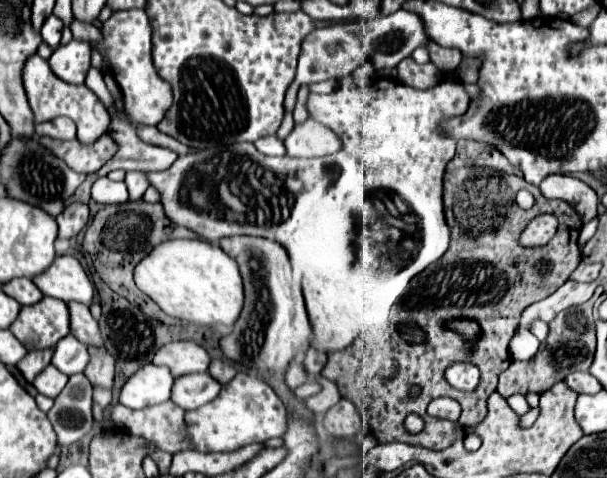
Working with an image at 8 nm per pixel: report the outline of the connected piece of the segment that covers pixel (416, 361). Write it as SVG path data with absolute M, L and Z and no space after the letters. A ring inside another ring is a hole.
M461 168L445 174L445 216L451 226L451 246L445 252L445 258L437 260L425 268L409 284L407 294L397 302L391 314L391 360L397 362L401 370L401 384L369 384L373 372L365 374L365 396L363 396L363 418L367 420L371 432L379 444L405 442L417 444L429 450L445 450L457 438L463 438L467 428L477 426L485 420L487 398L495 392L497 380L503 370L509 368L509 342L519 328L521 312L537 300L547 298L557 288L561 288L571 272L581 262L577 248L577 232L581 216L565 200L549 200L533 184L527 184L523 178L505 174L493 168ZM521 188L529 188L535 194L535 206L531 210L521 210L515 202L515 194ZM551 212L559 218L559 230L555 238L543 248L521 248L519 234L523 232L527 220L537 214ZM537 260L553 260L553 270L547 276L535 272ZM449 318L473 318L481 324L483 334L471 352L461 350L461 338L443 328L443 322ZM457 362L475 362L481 370L479 388L473 394L455 390L445 380L445 370ZM413 384L421 386L419 398L409 398L409 388ZM449 396L455 398L463 412L457 422L431 418L425 410L433 398ZM371 398L381 398L381 406L371 406ZM409 412L419 414L425 420L425 430L417 436L411 436L403 428L403 420Z

